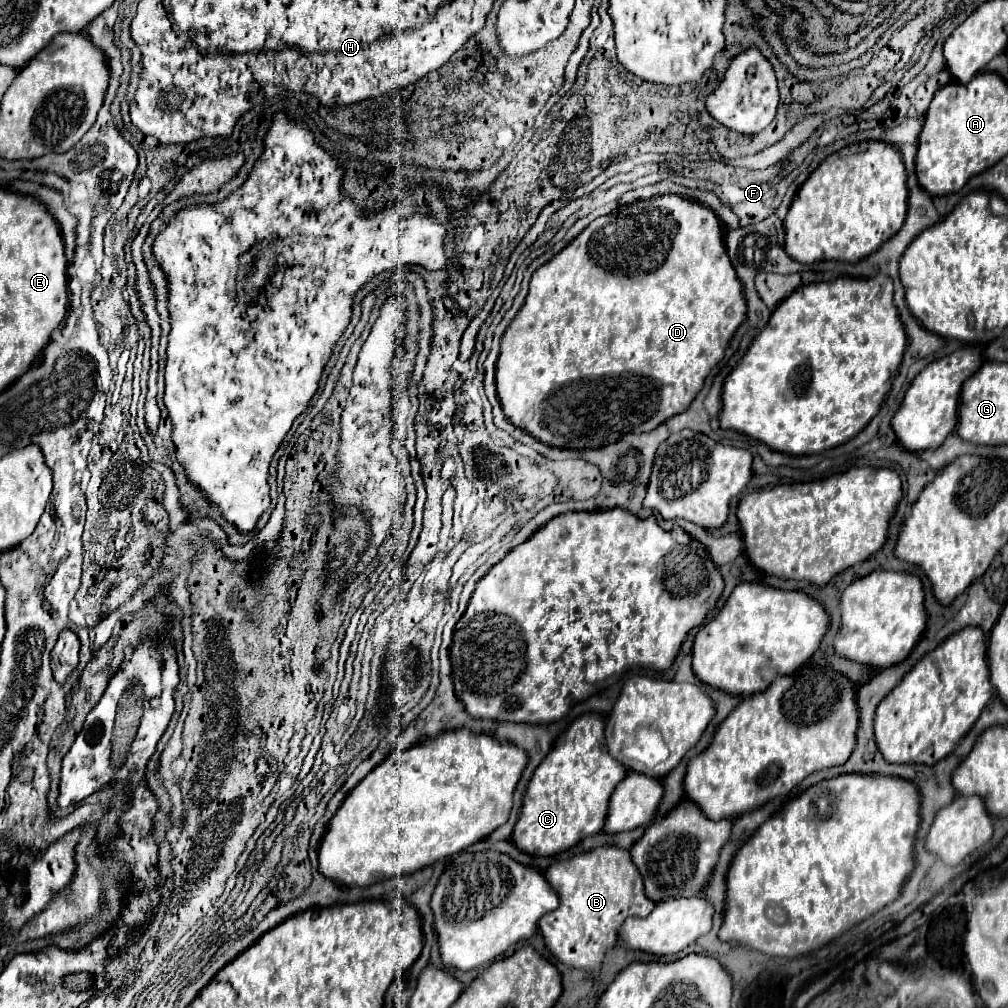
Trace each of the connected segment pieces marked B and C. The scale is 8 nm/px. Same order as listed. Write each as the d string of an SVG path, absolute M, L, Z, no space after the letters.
M601 846L549 866L545 880L559 894L559 908L539 920L547 948L567 966L599 972L603 956L617 944L617 930L629 916L647 916L655 902L645 896L643 878L631 862L629 850Z
M599 714L579 716L565 734L561 734L551 752L535 770L523 808L513 828L513 844L533 856L553 856L575 846L589 834L603 828L609 796L627 770L611 758L603 736L605 720Z

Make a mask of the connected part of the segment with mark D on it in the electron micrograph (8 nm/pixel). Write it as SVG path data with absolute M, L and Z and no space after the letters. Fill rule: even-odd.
M657 196L651 200L633 202L617 212L593 220L571 244L567 244L557 256L553 256L533 274L527 300L501 338L501 352L495 364L495 388L499 402L511 424L553 448L601 448L619 442L631 432L651 432L667 418L689 408L709 370L723 358L731 336L745 320L745 312L747 306L743 300L743 288L735 276L735 270L731 268L723 244L721 224L711 208L693 200L683 200L681 196Z

